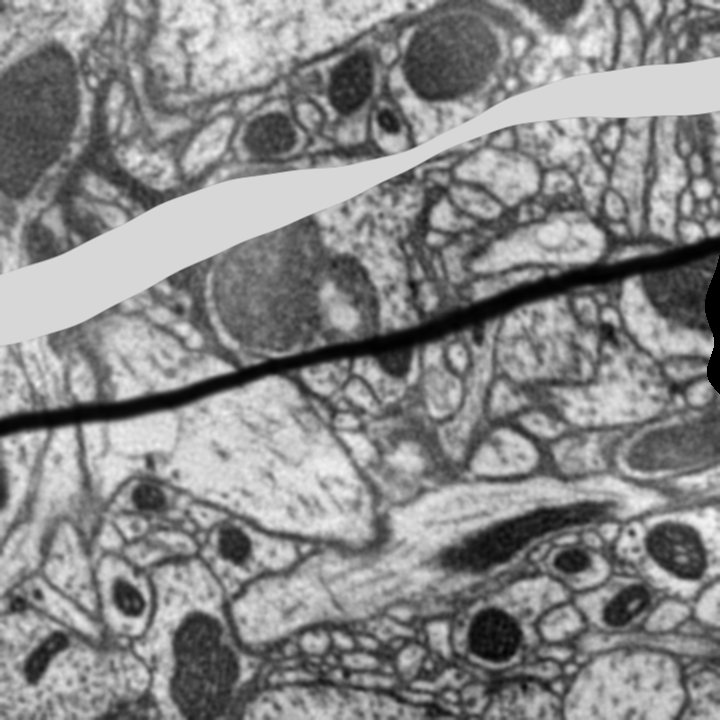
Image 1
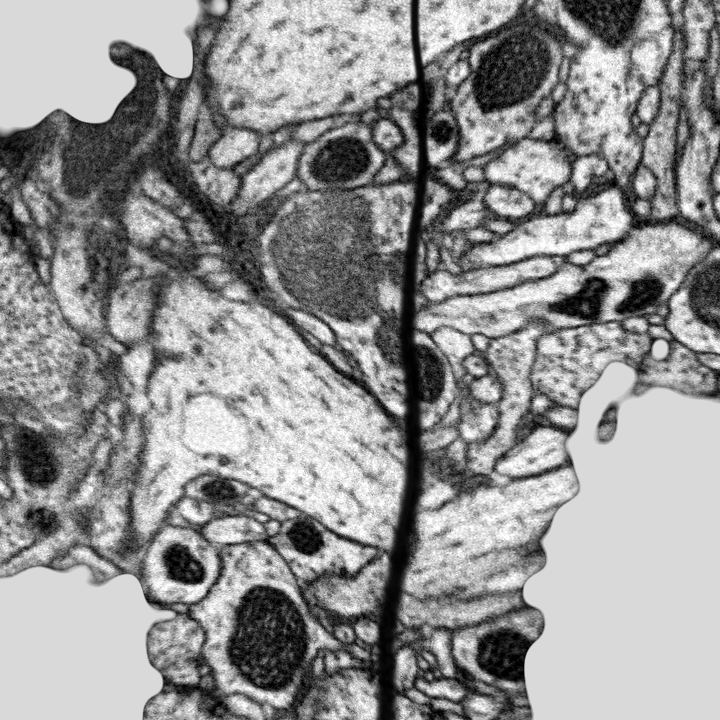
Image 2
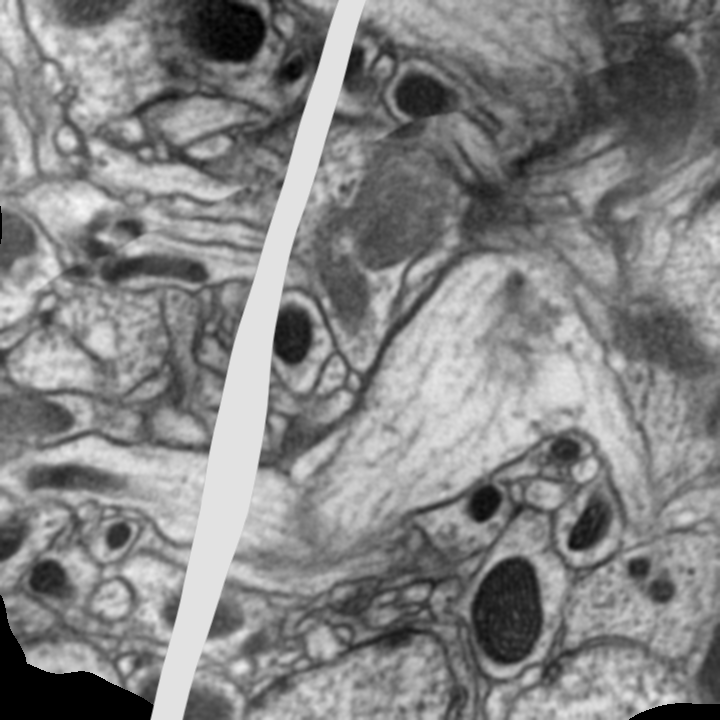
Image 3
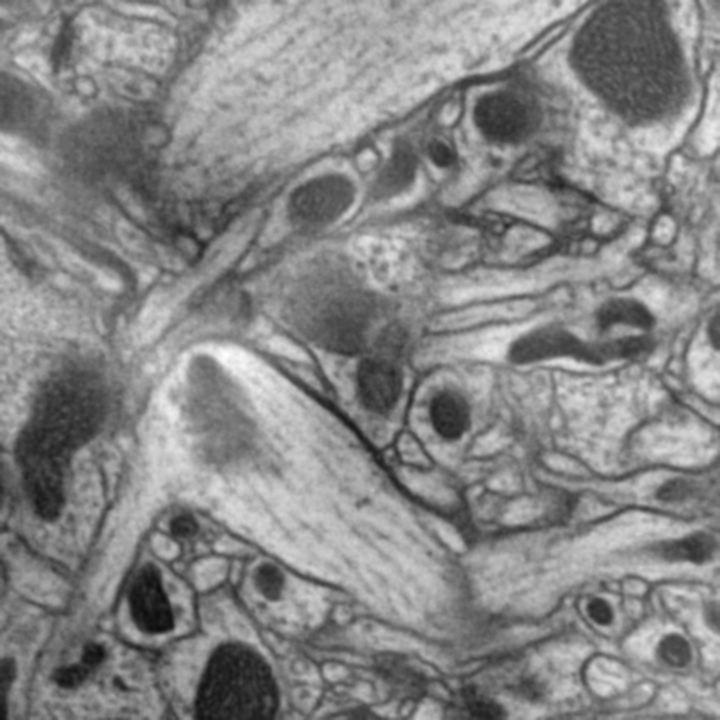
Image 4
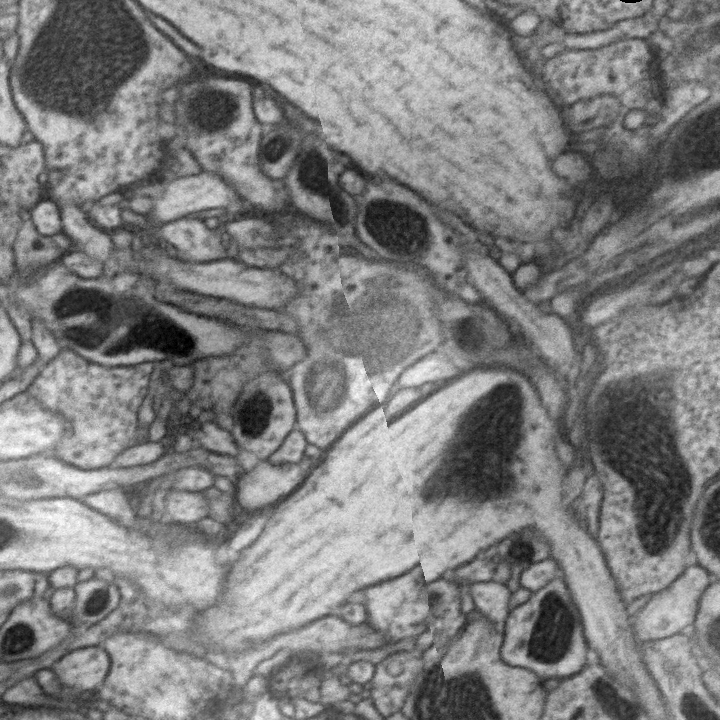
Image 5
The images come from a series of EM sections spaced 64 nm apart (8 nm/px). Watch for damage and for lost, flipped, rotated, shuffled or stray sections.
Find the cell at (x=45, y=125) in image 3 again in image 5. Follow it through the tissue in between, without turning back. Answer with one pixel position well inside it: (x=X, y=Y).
(x=34, y=254)

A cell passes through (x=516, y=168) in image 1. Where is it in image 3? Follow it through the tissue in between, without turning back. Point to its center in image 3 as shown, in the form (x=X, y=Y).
(x=195, y=116)

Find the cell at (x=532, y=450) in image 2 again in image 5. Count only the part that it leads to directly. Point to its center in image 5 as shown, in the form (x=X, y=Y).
(x=182, y=508)

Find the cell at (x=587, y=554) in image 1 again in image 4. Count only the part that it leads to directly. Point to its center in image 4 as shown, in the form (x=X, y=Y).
(x=604, y=611)

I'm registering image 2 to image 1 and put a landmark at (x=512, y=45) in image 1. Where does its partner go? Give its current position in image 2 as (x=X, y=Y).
(x=570, y=52)

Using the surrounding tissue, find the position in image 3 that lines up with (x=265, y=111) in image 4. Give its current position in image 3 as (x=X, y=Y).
(x=488, y=15)

